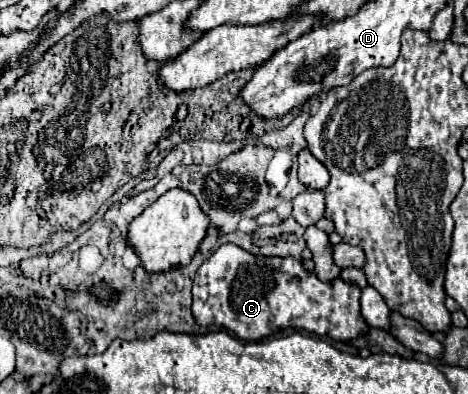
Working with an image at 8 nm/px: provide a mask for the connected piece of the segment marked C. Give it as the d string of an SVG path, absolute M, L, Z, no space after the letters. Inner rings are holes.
M221 245L197 271L193 281L193 317L199 325L217 325L235 333L237 339L243 341L259 341L261 337L269 337L275 331L293 327L303 329L311 335L329 335L335 341L349 341L359 337L361 331L367 329L365 319L359 311L359 293L357 285L349 285L343 279L335 279L331 283L323 283L315 277L315 273L307 273L301 261L293 257L259 257L251 255L237 245Z

